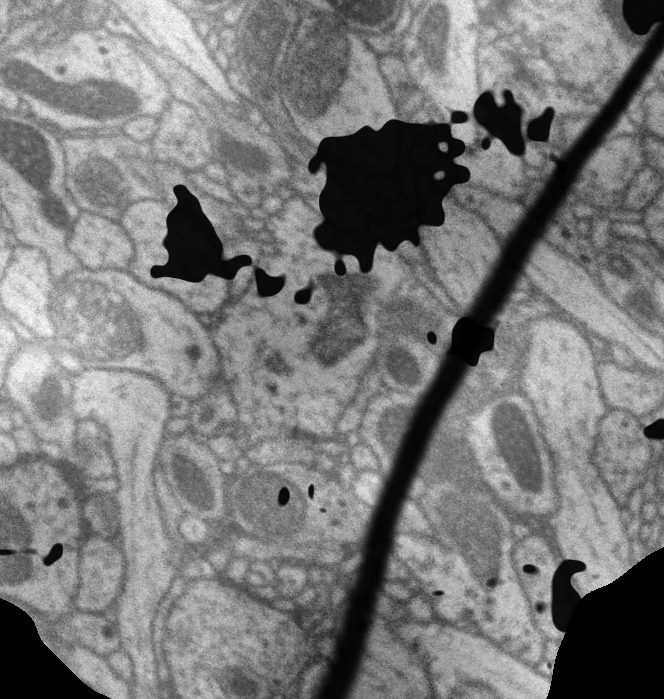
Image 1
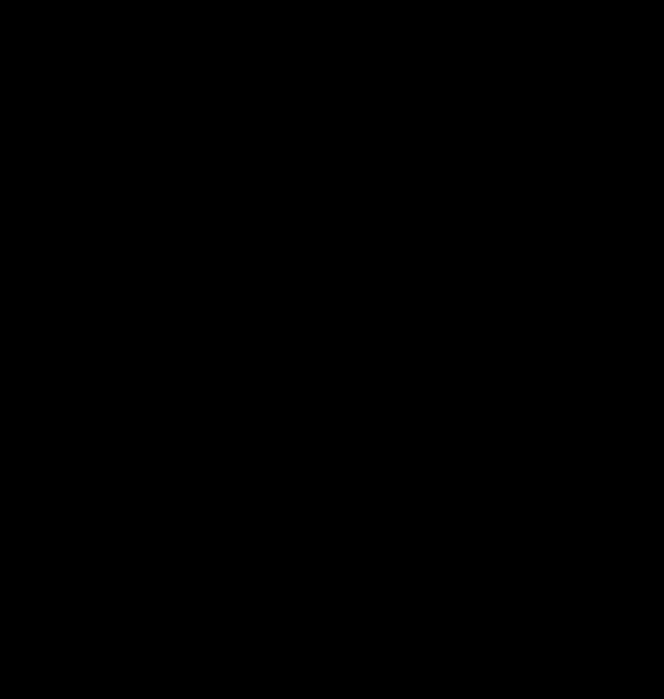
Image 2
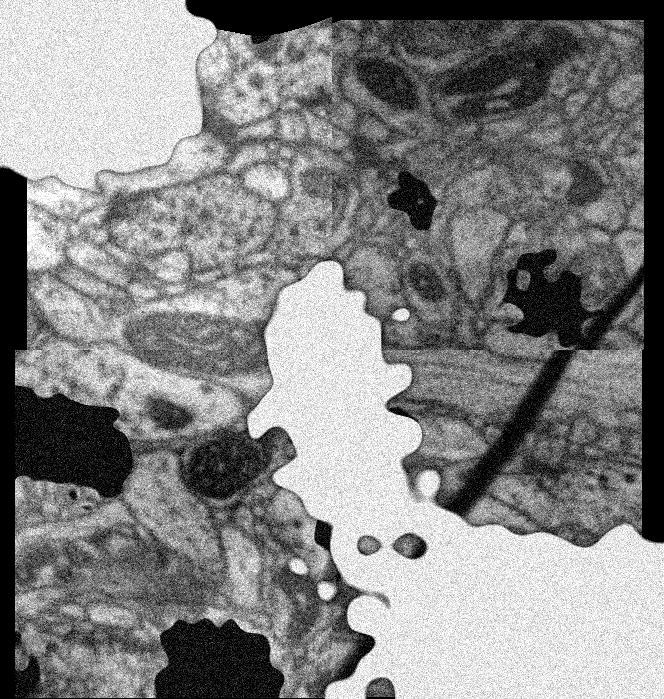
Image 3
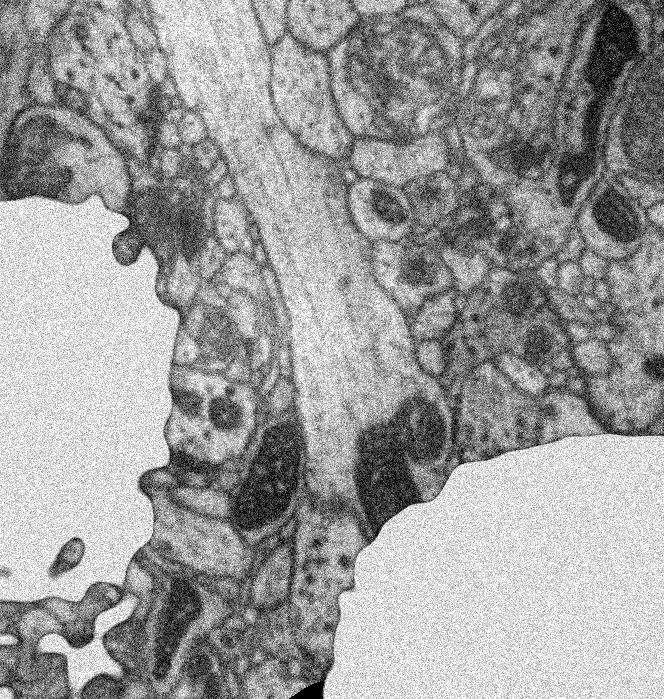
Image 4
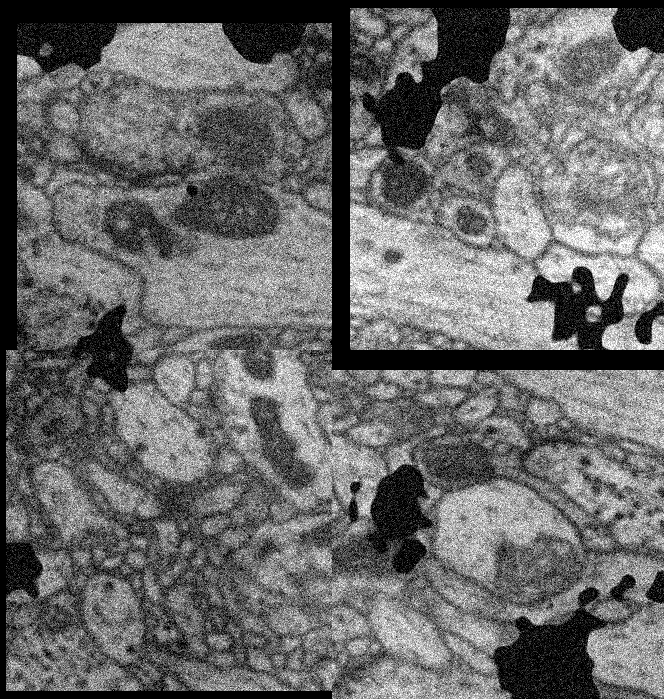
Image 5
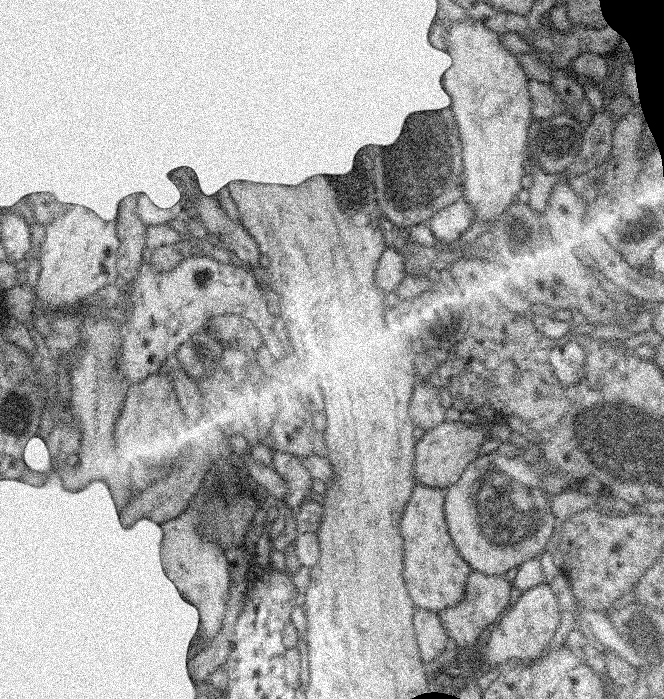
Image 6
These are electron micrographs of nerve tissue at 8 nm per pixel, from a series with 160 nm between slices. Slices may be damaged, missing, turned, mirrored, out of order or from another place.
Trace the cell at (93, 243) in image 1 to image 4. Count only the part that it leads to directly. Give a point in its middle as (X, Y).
(319, 15)

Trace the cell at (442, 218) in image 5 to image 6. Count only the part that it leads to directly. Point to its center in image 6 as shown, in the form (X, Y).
(426, 410)

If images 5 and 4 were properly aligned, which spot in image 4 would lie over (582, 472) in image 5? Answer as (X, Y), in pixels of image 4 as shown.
(128, 91)

